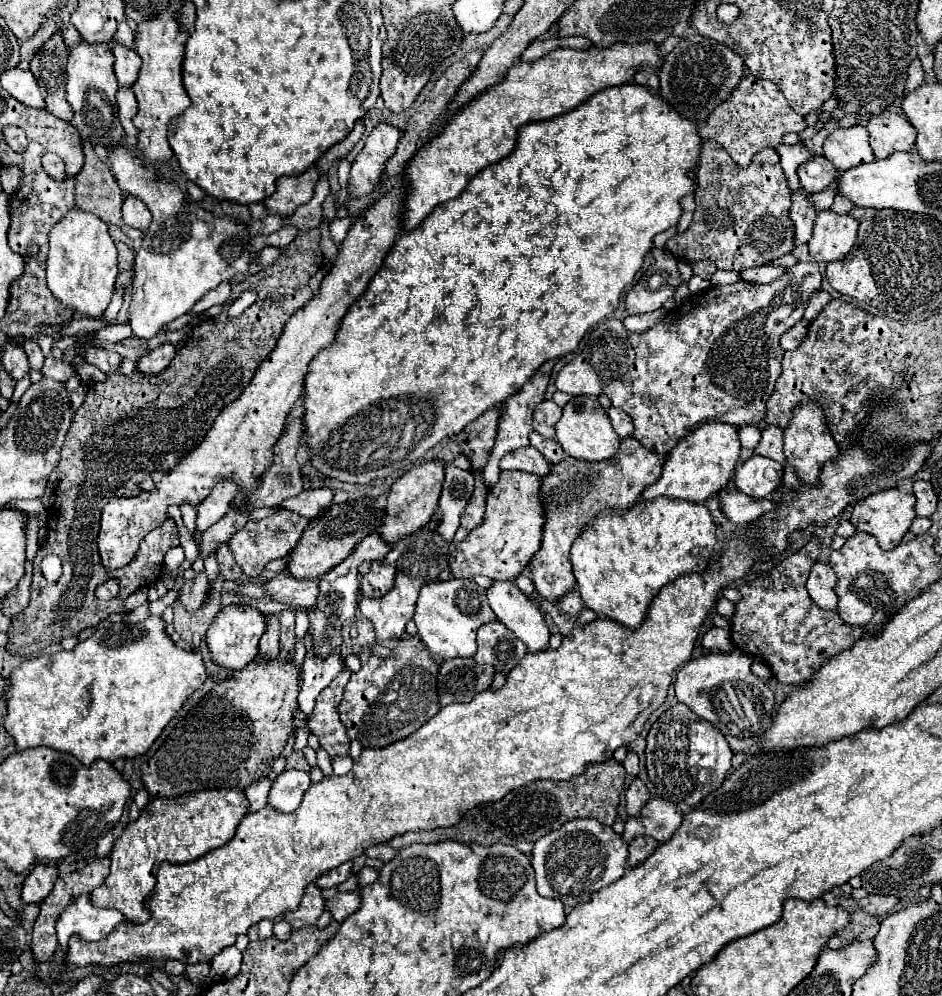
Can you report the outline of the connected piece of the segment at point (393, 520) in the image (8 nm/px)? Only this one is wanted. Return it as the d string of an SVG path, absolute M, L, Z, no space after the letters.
M434 460L434 462L426 462L426 464L420 464L420 466L414 466L412 470L402 474L392 484L390 494L388 494L386 520L384 520L384 526L380 528L380 534L384 536L384 540L388 544L394 546L398 540L402 540L404 536L416 532L418 528L426 526L432 520L432 516L436 514L436 508L438 508L442 482L444 482L444 462L442 460Z

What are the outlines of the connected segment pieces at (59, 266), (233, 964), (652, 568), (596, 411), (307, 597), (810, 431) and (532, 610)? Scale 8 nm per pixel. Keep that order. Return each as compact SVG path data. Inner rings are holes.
M72 208L50 230L50 250L46 260L46 282L50 292L66 306L98 318L110 304L116 280L116 246L108 234L108 224L96 214Z
M230 946L222 950L210 964L210 976L212 980L230 980L238 974L242 962L242 954L236 946Z
M678 498L638 500L626 510L604 510L572 544L572 566L582 602L598 616L638 628L662 586L682 574L704 572L716 548L716 524L704 504Z
M574 396L564 406L562 418L556 424L556 440L562 444L562 448L568 456L578 458L578 460L588 460L588 462L600 462L600 460L612 458L620 444L620 438L614 432L606 410L600 408L588 396Z
M278 574L274 578L262 584L252 584L252 582L246 582L240 586L242 594L250 596L250 598L264 598L268 596L270 600L276 600L276 602L282 602L282 604L288 604L292 608L312 608L316 604L316 598L318 598L318 578L314 580L296 580L294 576L290 574Z
M808 400L794 408L792 420L788 428L784 428L784 454L786 460L796 468L796 474L804 484L818 484L818 476L824 462L838 458L840 448L830 434L830 428L824 420L824 408L820 408L820 404Z
M492 582L486 588L488 604L496 618L520 638L530 652L548 648L548 626L534 602L530 602L514 582Z

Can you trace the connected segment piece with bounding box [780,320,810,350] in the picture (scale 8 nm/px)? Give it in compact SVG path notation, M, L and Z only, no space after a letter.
M800 320L796 326L792 326L792 328L782 336L780 346L782 346L784 350L796 350L796 346L800 346L804 334L808 334L808 326L810 326L810 324L808 324L806 320Z

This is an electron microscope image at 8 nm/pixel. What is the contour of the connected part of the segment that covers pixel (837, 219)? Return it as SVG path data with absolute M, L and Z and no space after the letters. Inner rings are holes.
M820 210L816 216L814 236L808 242L812 258L824 264L844 258L854 248L858 224L860 222L850 214Z

